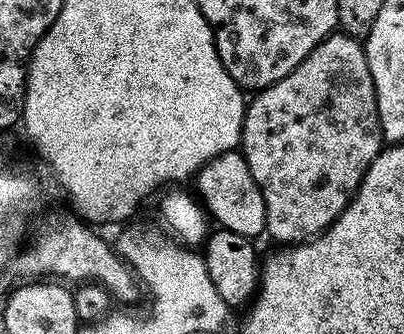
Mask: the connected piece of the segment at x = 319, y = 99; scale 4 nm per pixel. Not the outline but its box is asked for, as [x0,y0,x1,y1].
[241,31,385,247]

